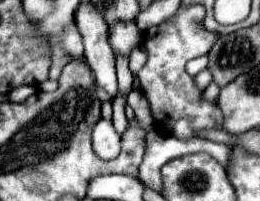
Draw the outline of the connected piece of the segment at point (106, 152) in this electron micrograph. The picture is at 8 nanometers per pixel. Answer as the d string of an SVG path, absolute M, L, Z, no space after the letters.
M101 118L93 130L93 150L103 158L103 160L113 160L119 156L121 146L119 146L119 134L113 128L111 120Z

